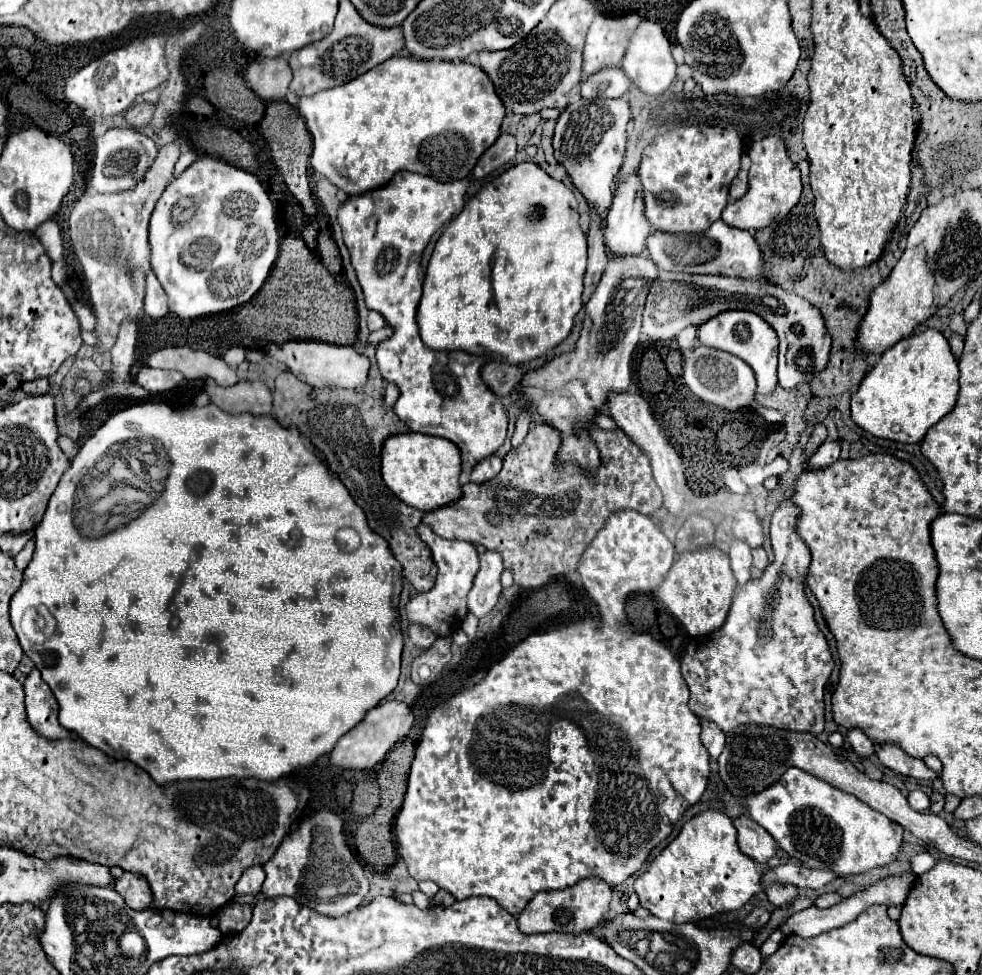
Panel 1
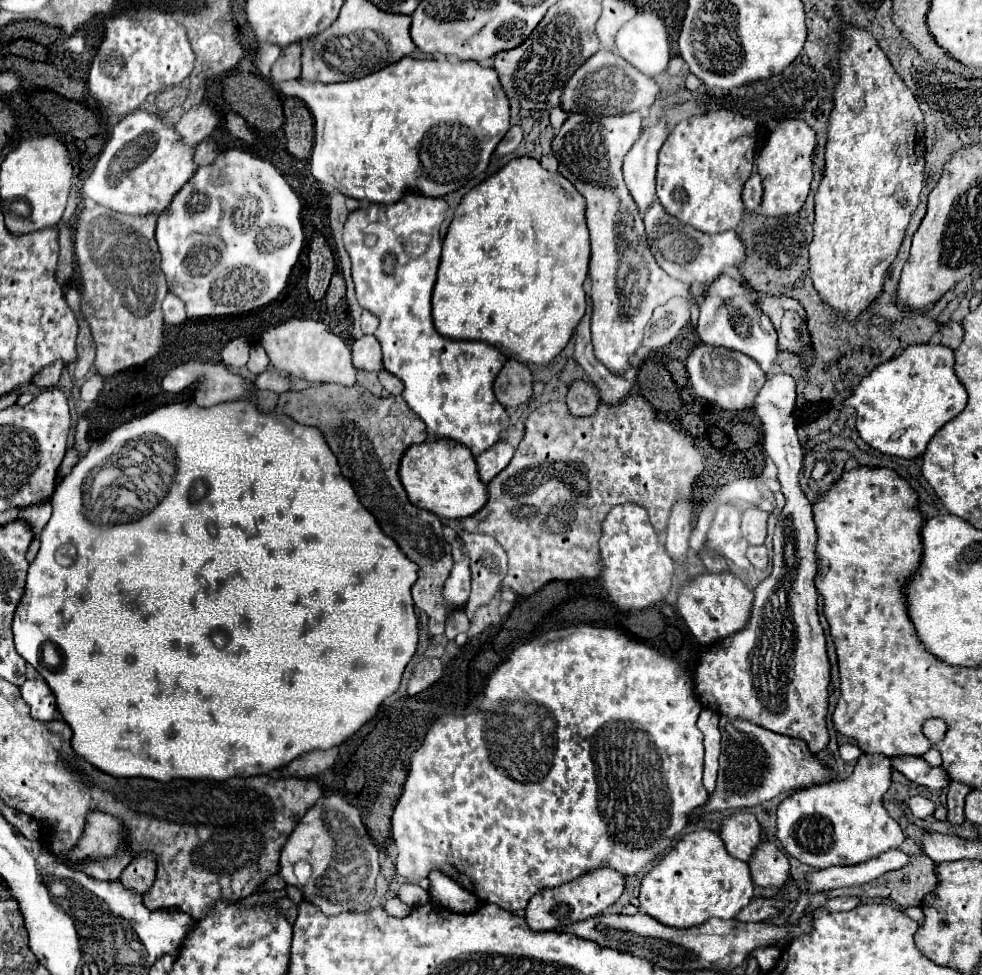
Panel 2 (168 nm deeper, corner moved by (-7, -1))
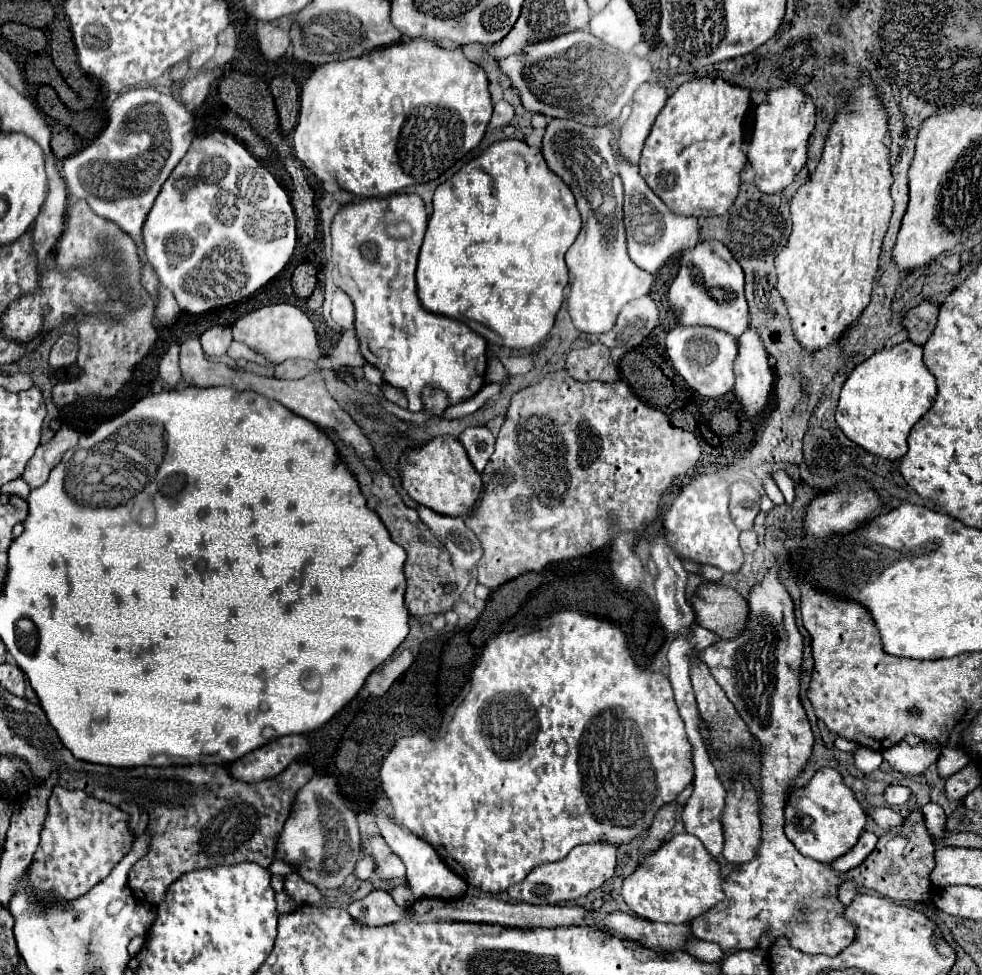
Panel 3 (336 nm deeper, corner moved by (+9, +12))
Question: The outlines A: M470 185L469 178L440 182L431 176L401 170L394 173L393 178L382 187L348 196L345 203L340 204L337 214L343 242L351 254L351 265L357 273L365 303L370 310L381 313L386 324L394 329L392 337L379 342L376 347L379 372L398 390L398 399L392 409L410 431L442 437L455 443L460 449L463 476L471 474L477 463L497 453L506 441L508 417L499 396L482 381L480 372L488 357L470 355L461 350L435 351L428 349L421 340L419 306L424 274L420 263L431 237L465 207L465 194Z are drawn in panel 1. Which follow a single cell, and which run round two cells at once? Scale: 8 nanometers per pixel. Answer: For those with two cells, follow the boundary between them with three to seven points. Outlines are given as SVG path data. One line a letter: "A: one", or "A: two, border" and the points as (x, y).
A: one

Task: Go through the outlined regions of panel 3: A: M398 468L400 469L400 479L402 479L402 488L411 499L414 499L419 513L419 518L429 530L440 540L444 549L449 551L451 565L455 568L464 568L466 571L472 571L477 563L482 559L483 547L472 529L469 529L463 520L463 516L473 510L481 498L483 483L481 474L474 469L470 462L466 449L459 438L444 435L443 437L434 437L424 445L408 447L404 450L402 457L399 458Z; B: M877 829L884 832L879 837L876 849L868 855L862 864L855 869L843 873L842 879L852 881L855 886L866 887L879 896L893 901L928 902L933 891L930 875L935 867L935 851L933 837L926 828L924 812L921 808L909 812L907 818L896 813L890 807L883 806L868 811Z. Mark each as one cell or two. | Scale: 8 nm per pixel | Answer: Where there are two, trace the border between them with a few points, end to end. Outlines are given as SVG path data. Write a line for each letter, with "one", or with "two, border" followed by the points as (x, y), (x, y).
A: two, border (419, 506), (423, 505), (442, 514), (461, 517)
B: two, border (906, 818), (901, 826), (889, 829), (884, 833)

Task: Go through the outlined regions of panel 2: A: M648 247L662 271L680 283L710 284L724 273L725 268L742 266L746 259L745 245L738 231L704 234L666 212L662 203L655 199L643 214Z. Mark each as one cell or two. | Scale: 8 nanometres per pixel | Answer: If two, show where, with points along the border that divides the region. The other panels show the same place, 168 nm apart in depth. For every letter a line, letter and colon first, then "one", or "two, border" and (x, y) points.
A: one

